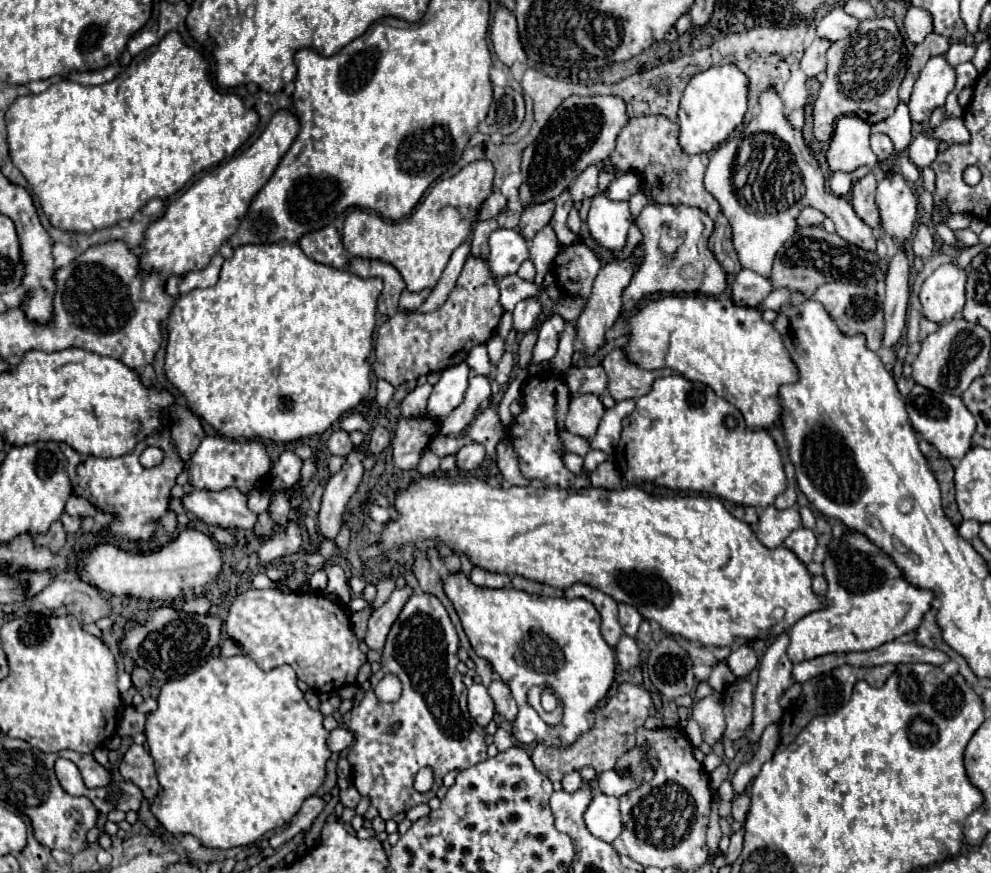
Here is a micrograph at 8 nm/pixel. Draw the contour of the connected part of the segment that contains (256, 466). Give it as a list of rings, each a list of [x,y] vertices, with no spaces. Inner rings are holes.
[[[204,437],[188,463],[188,475],[196,489],[222,491],[226,487],[238,487],[248,495],[268,475],[270,467],[272,463],[268,453],[258,441],[226,441],[224,437]]]

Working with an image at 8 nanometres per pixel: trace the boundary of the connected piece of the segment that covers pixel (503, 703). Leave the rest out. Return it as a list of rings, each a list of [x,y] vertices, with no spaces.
[[[500,679],[492,681],[492,685],[488,687],[488,693],[496,705],[496,711],[500,717],[504,717],[504,721],[508,723],[514,723],[516,721],[516,713],[518,713],[518,705],[508,689],[506,683],[502,683]]]

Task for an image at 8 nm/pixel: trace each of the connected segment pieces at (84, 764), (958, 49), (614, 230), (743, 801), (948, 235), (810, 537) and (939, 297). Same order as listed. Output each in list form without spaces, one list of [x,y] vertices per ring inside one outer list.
[[[66,751],[66,759],[76,763],[76,767],[80,769],[80,773],[84,777],[86,787],[104,787],[104,785],[110,783],[108,769],[104,769],[100,763],[96,763],[92,755],[82,755],[82,753]]]
[[[952,43],[948,53],[944,55],[946,61],[953,67],[960,65],[960,63],[966,63],[966,61],[972,61],[974,57],[974,45],[966,45],[966,43]]]
[[[600,191],[592,197],[588,211],[588,229],[602,247],[622,249],[630,225],[632,215],[628,201],[612,201],[608,197],[608,191]]]
[[[744,793],[738,795],[738,797],[734,799],[734,803],[732,803],[732,817],[734,817],[734,821],[744,823],[748,809],[750,809],[750,797],[744,795]]]
[[[933,226],[933,228],[936,230],[936,233],[938,234],[938,236],[943,239],[943,241],[953,247],[956,248],[962,248],[965,249],[964,247],[960,246],[955,235],[954,232],[948,228],[947,226]]]
[[[800,527],[800,529],[796,529],[788,535],[784,545],[788,549],[792,549],[800,557],[800,561],[804,561],[808,565],[812,561],[812,553],[816,549],[816,535],[814,535],[812,529]]]
[[[954,263],[940,265],[920,289],[922,315],[934,323],[950,321],[964,307],[966,271]]]

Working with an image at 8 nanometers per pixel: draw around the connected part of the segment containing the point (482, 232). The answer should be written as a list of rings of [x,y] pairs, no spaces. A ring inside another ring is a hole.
[[[486,219],[486,221],[478,221],[472,235],[470,235],[470,255],[472,257],[488,257],[488,237],[492,231],[498,229],[498,221],[496,219]]]

